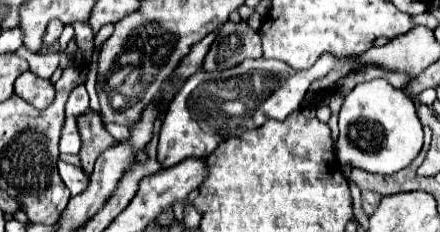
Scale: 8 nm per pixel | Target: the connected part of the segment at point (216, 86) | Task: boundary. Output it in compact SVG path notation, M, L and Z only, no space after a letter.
M323 55L311 69L295 71L283 61L261 57L261 59L245 59L237 67L225 71L197 71L185 81L185 85L179 89L179 93L173 97L173 101L167 107L159 133L159 149L157 149L159 161L163 163L163 167L173 167L187 157L207 157L217 149L221 141L231 137L241 137L247 129L251 129L251 121L255 127L263 125L263 117L283 121L289 113L299 109L309 85L315 79L325 77L337 65L341 65L341 61L335 61L331 55Z

